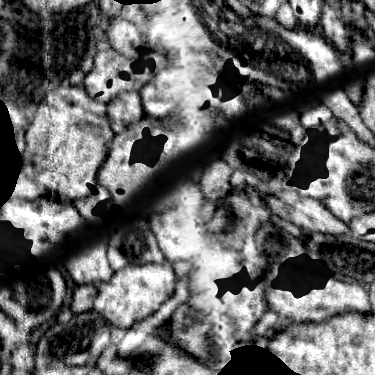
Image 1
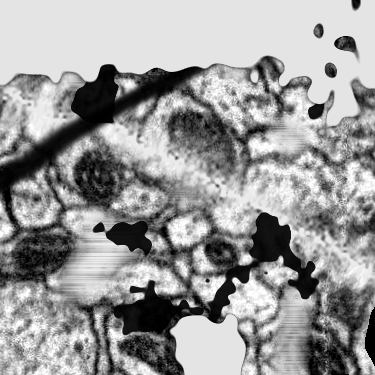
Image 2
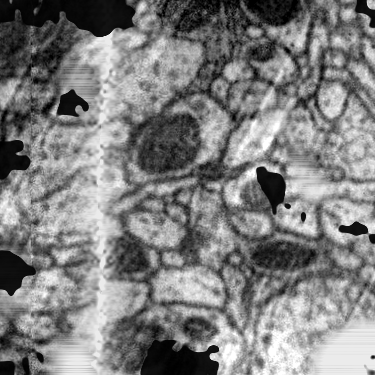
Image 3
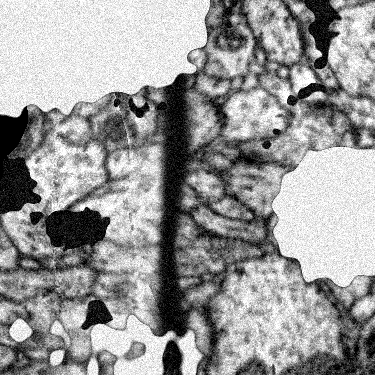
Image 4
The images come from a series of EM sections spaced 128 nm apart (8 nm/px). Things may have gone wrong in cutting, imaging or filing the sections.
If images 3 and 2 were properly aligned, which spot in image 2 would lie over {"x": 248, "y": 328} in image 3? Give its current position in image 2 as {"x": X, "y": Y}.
{"x": 104, "y": 319}

